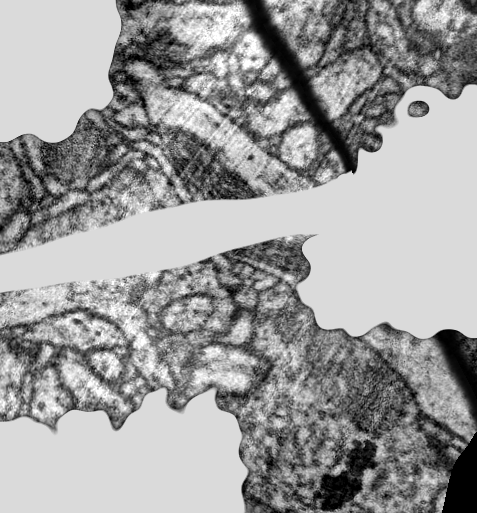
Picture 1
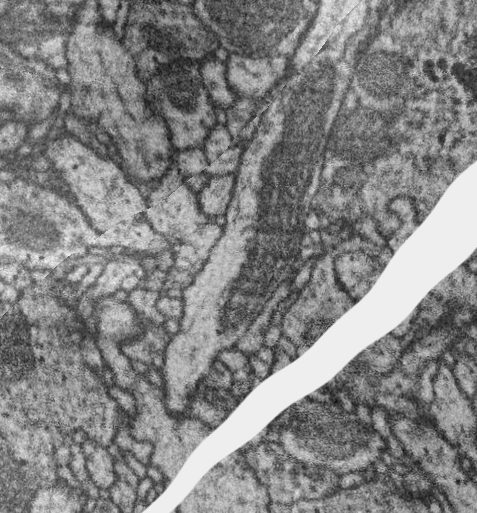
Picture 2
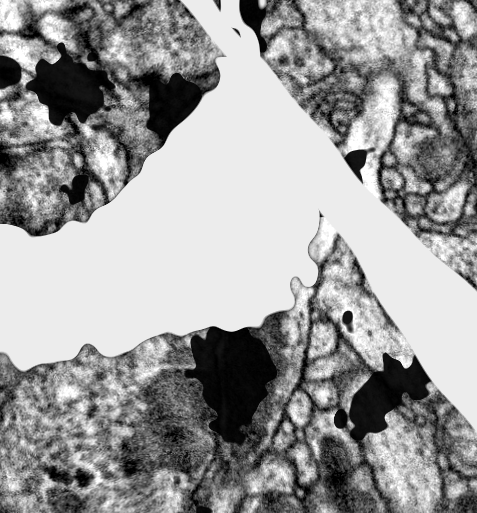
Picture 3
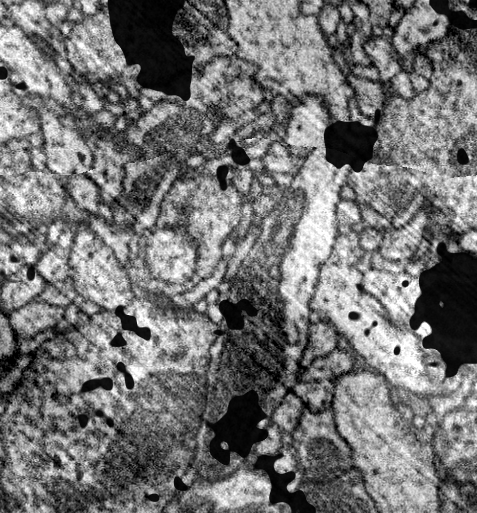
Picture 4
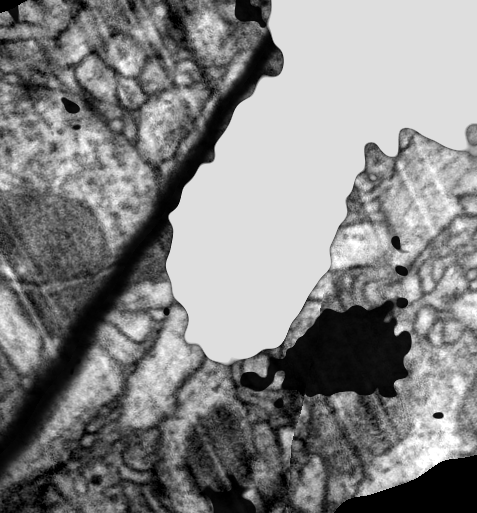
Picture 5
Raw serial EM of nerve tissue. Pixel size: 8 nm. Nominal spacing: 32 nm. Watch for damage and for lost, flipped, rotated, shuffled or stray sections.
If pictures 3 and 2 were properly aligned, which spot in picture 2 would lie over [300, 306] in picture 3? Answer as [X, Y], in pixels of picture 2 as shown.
[234, 228]

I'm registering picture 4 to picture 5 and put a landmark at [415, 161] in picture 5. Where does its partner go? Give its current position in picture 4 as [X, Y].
[253, 40]

